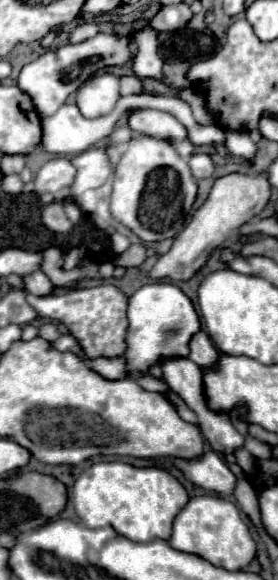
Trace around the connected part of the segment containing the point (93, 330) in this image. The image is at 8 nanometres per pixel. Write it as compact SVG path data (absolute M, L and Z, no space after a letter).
M98 285L90 289L72 291L68 295L52 295L52 297L36 297L26 293L26 301L42 315L56 319L66 325L70 335L78 341L80 349L88 359L98 357L120 357L126 353L126 333L128 333L128 297L116 285Z

